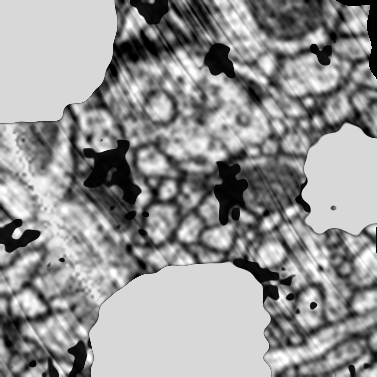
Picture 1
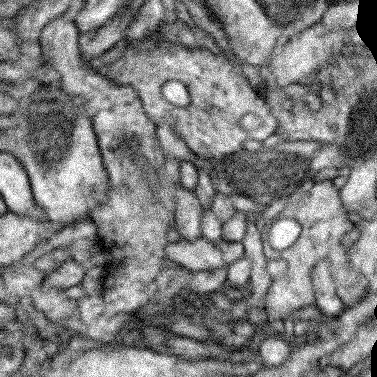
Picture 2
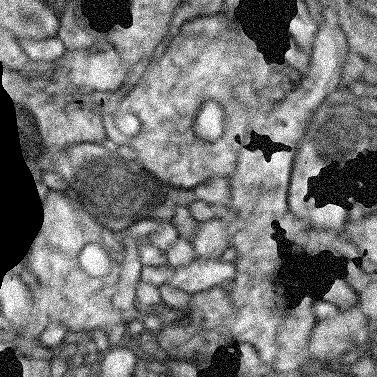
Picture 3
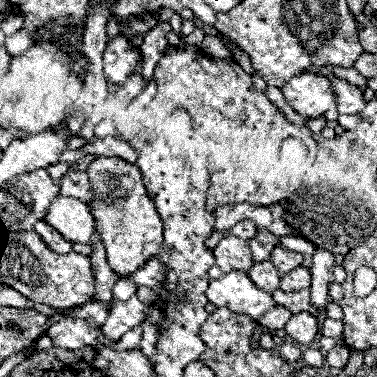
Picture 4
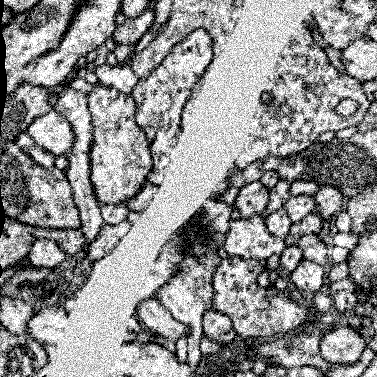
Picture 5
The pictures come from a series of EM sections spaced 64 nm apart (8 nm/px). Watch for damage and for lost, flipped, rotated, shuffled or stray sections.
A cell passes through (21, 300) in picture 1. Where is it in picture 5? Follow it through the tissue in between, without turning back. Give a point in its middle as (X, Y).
(153, 315)

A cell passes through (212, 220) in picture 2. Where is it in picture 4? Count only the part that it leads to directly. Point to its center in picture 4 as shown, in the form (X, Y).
(265, 276)

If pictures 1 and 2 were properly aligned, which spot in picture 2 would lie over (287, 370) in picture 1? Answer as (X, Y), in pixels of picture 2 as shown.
(319, 363)

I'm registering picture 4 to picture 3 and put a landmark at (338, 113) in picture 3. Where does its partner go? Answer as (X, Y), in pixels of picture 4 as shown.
(109, 156)

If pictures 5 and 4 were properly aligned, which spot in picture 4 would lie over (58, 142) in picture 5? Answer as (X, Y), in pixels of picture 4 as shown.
(72, 225)

